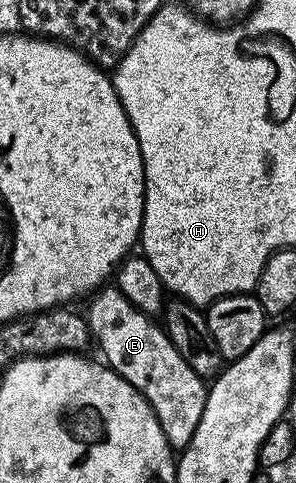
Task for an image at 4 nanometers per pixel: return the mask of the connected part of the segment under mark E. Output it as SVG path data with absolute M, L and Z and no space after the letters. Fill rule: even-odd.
M109 284L96 291L87 305L89 333L95 346L101 349L100 357L110 370L130 382L149 401L170 446L183 448L191 444L195 428L199 428L199 416L203 416L206 383L187 368L187 360L175 352L164 329L158 323L156 326L150 315L139 312L116 285Z

